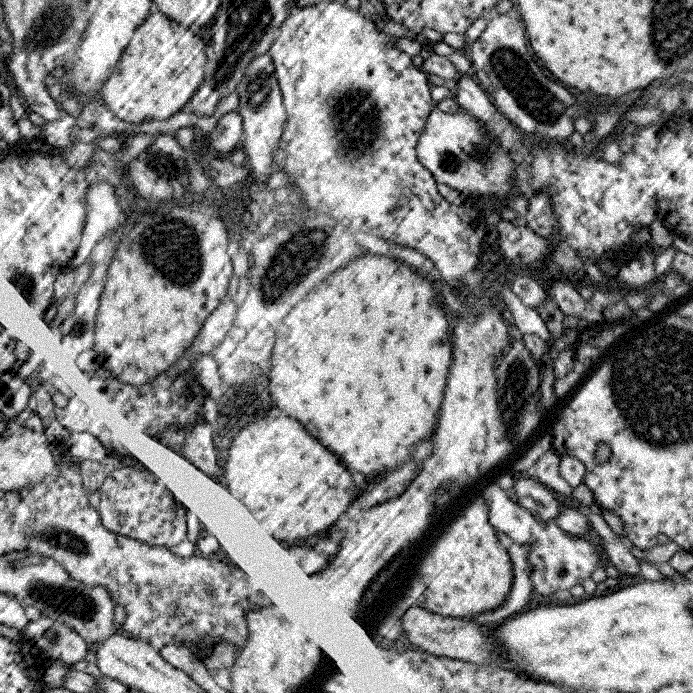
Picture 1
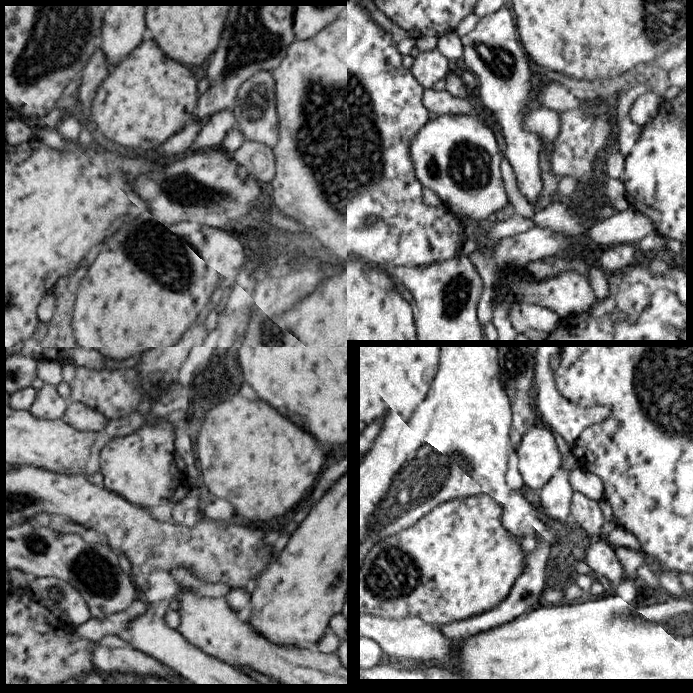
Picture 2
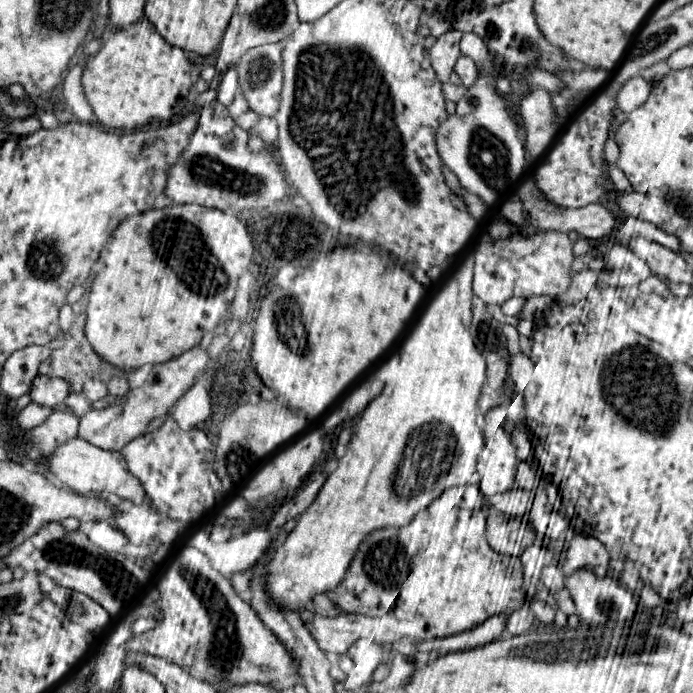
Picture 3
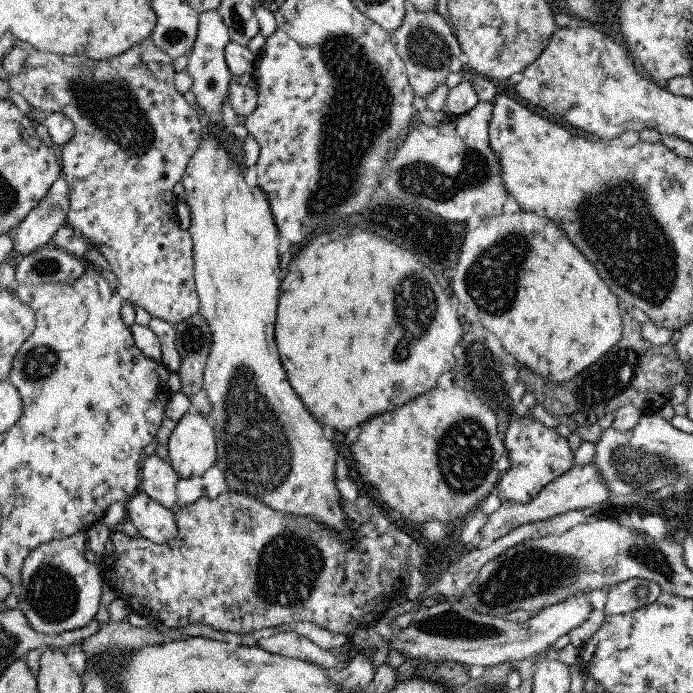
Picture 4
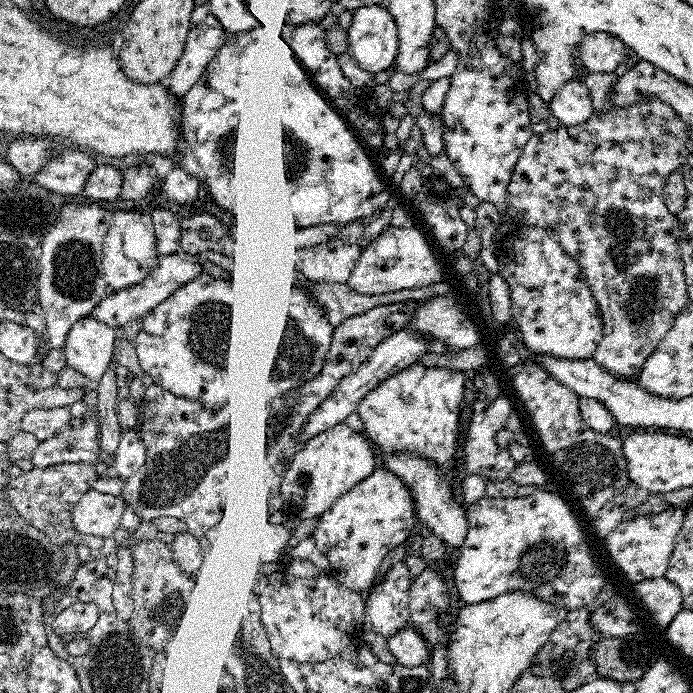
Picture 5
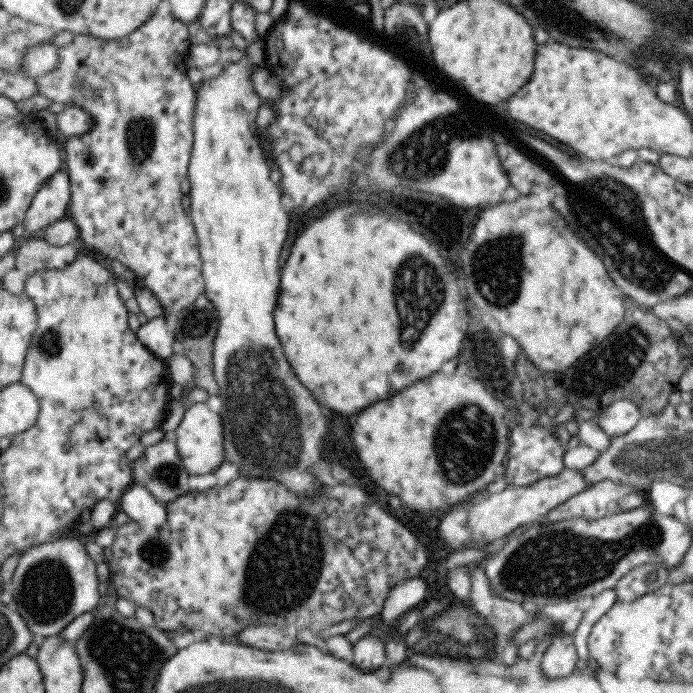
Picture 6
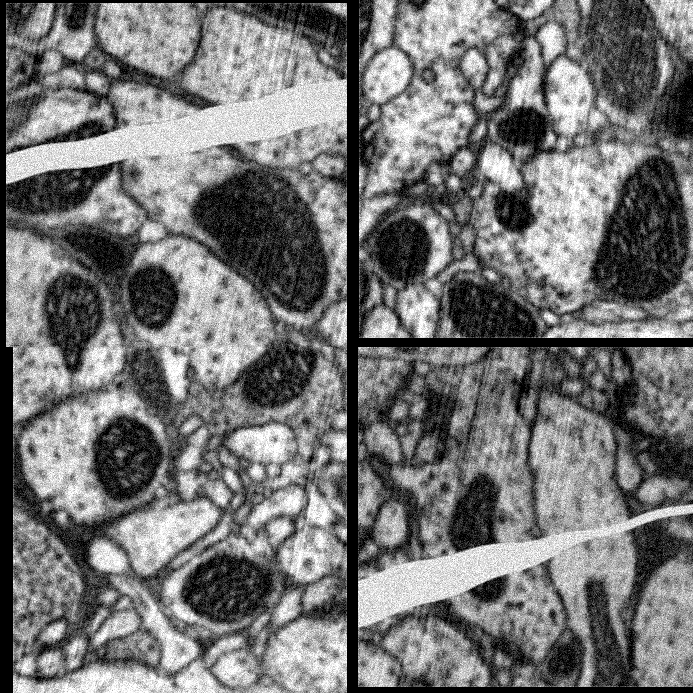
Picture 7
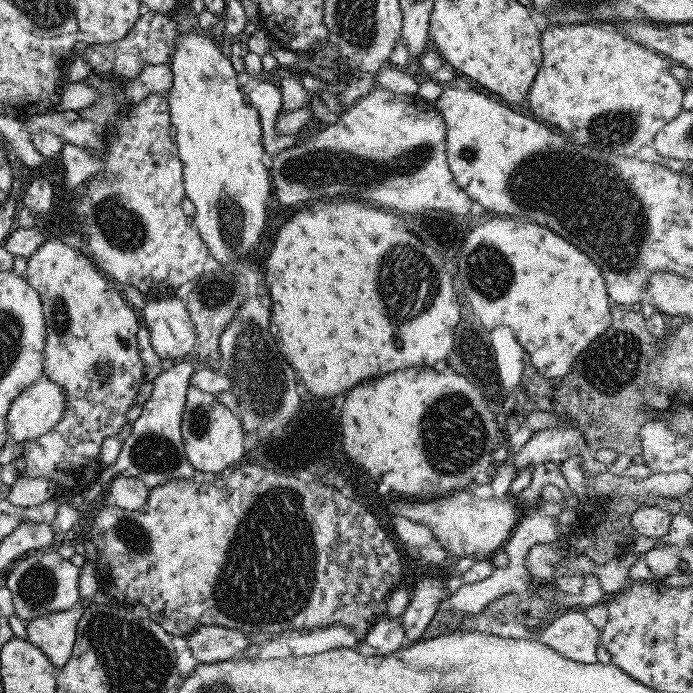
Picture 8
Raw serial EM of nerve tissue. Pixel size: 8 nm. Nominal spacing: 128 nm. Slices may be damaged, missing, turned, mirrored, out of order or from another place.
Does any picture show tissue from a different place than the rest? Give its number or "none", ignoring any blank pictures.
5

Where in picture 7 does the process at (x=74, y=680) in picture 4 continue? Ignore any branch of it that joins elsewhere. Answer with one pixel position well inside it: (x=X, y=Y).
(x=416, y=309)

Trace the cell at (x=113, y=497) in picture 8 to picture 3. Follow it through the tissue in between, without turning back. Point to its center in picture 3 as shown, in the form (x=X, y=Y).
(x=508, y=536)

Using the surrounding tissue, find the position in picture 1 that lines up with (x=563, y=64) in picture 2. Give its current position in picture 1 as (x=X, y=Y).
(x=579, y=67)

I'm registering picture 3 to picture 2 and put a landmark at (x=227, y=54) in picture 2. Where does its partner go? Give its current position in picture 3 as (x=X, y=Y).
(x=226, y=35)

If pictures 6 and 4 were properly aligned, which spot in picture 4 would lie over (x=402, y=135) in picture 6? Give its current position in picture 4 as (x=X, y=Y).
(x=390, y=153)

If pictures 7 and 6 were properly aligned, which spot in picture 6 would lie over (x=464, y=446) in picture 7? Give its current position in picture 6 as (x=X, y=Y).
(x=120, y=115)

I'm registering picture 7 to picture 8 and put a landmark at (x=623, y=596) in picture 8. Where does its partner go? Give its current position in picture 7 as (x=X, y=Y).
(x=295, y=617)

